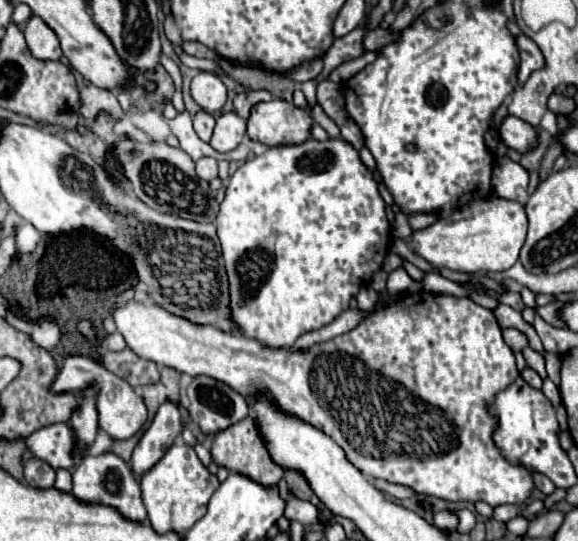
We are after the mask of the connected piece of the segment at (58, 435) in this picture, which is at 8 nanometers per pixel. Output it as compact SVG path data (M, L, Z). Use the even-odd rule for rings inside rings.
M57 423L43 427L25 439L27 449L41 461L49 463L55 471L75 467L73 459L73 435L69 435L69 423Z

